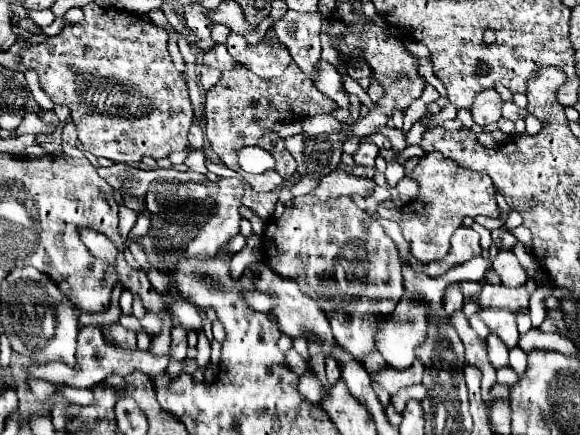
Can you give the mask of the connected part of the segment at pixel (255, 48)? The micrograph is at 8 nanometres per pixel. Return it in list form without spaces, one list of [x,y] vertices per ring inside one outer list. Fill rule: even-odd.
[[[268,29],[268,43],[260,45],[248,45],[246,39],[238,33],[230,33],[226,41],[228,53],[244,67],[248,67],[252,73],[260,75],[262,79],[280,77],[282,71],[292,63],[290,53],[286,51],[286,45],[276,39],[274,29]]]

